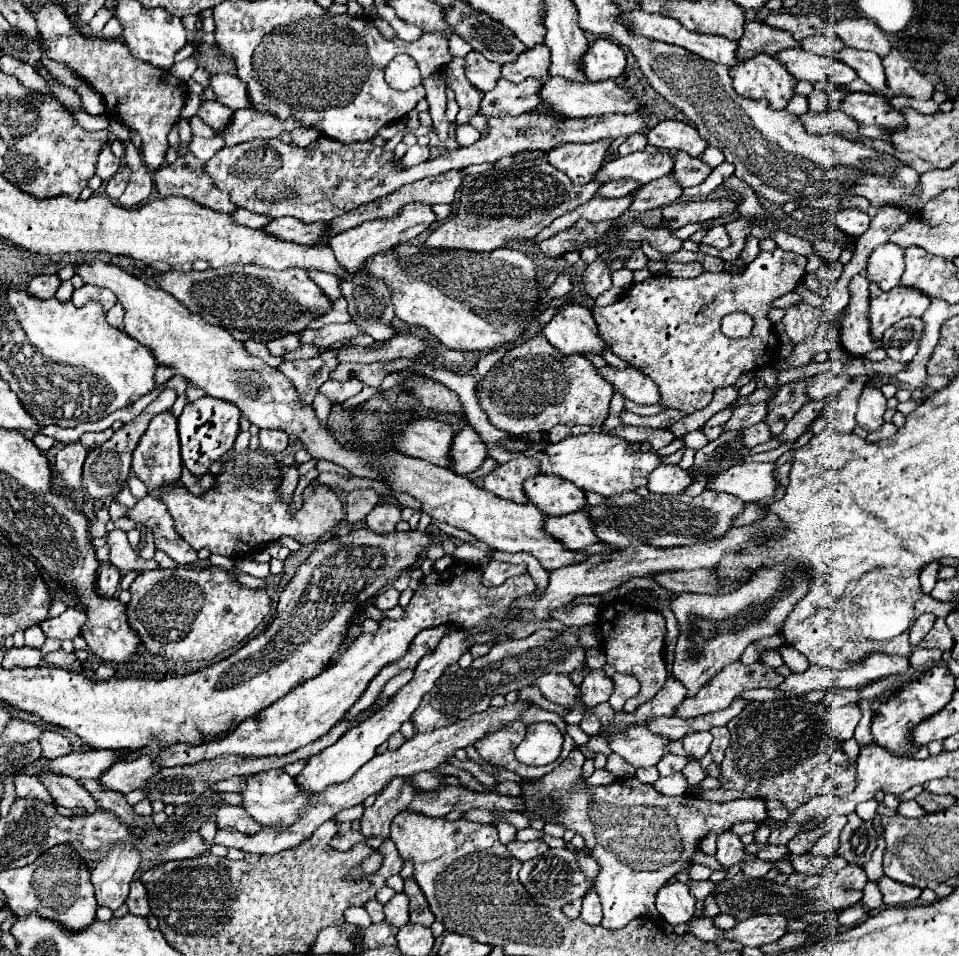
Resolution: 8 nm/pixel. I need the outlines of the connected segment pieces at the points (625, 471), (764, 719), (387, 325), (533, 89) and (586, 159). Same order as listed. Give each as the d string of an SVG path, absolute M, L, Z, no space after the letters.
M583 433L583 435L569 435L565 437L563 441L559 443L549 443L549 441L539 441L539 443L527 443L525 437L509 437L505 441L501 441L501 447L509 453L523 453L527 457L535 457L539 461L539 471L545 473L545 471L551 471L551 473L545 473L545 475L557 475L557 477L563 477L571 483L575 483L579 489L583 491L595 491L603 497L611 497L611 495L619 495L619 493L625 493L625 491L635 491L637 487L643 487L647 485L647 477L649 473L659 467L659 455L653 453L653 451L637 451L633 453L629 449L629 443L625 439L619 439L619 437L613 437L613 435L607 435L607 433Z
M801 697L749 703L727 723L731 743L727 759L719 765L721 787L759 799L777 799L787 811L795 811L817 795L849 795L857 783L855 767L849 769L841 745L827 737L823 713L825 705L803 703Z
M357 277L349 281L341 281L343 297L347 299L351 321L371 335L375 341L387 341L397 335L393 327L393 303L387 287L373 277Z
M499 79L493 91L487 91L479 115L485 117L507 117L521 115L541 105L539 89L543 87L543 79L525 79L523 83L511 83L507 79Z
M599 139L599 141L587 143L587 145L559 145L547 153L547 161L553 167L557 167L559 171L571 175L571 181L575 181L575 183L579 183L579 185L591 183L595 179L595 173L601 169L601 163L605 159L609 145L611 145L611 139Z

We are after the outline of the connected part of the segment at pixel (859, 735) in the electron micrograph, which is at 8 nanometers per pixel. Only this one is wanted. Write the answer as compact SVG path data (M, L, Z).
M877 698L870 699L870 700L864 700L861 703L859 703L859 707L861 709L862 713L862 719L859 721L857 727L854 731L854 737L857 740L859 746L864 746L867 744L874 743L873 737L871 735L871 715L872 713L869 713L871 711L870 705L874 700L877 700Z

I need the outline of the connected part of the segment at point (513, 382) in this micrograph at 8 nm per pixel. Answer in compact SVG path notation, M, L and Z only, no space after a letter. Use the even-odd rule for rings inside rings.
M537 335L505 353L503 359L499 359L489 373L479 381L475 387L475 395L479 399L481 409L487 413L489 421L509 435L527 435L535 431L549 431L551 427L563 423L567 427L573 425L601 425L607 419L609 413L609 401L613 397L613 387L607 383L593 363L585 355L561 355L543 335Z

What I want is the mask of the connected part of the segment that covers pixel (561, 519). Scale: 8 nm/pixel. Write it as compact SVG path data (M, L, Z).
M575 511L571 515L549 515L545 519L547 533L553 539L559 539L565 547L571 547L571 551L579 551L581 547L587 547L591 543L597 543L597 537L591 529L591 519L585 511Z

